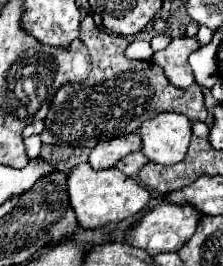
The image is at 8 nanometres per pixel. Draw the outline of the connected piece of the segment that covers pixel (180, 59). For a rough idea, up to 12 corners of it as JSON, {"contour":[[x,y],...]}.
{"contour":[[179,36],[155,52],[155,62],[177,88],[195,78],[187,62],[203,44],[197,36]]}

